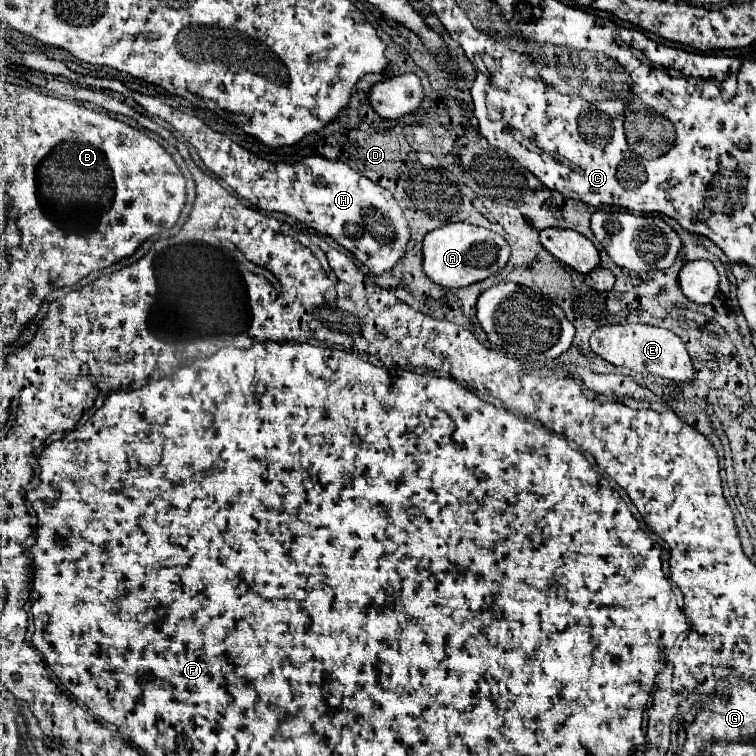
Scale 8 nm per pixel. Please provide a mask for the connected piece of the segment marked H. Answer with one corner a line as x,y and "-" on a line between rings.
141,100
145,110
155,110
155,116
171,124
183,138
199,152
207,170
217,174
239,198
265,212
287,214
309,228
331,236
339,246
355,254
373,276
391,272
391,268
403,258
409,244
409,226
401,206
395,202
389,190
351,170
345,162
329,162
319,156
309,156
295,166
271,164
253,156
249,150
237,146
227,136
211,130
196,115
183,114
161,100

